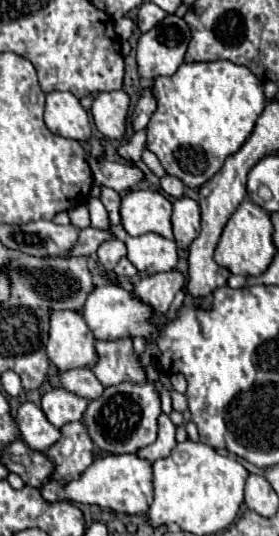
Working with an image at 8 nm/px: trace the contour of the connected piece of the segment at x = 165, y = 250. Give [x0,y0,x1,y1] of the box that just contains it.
[115,226,177,276]

